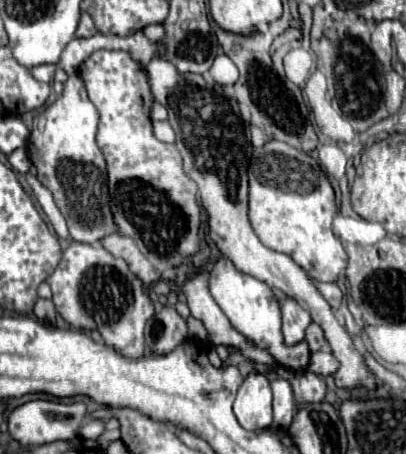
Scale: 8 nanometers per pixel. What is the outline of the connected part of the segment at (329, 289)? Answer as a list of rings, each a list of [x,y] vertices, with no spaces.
[[[316,282],[316,286],[318,286],[318,290],[322,292],[322,296],[330,302],[330,306],[332,308],[340,308],[340,302],[342,302],[342,292],[340,292],[340,288],[338,288],[338,284],[320,284],[320,282]]]

